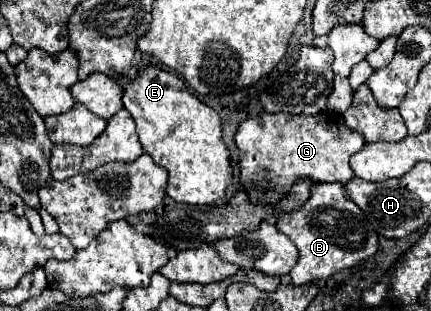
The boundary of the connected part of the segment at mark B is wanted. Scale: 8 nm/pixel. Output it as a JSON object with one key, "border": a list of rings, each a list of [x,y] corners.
{"border":[[[337,182],[313,186],[311,196],[303,208],[279,216],[277,230],[285,234],[299,250],[299,260],[291,270],[291,280],[295,286],[315,282],[319,278],[329,278],[339,270],[355,266],[377,252],[377,232],[361,208],[345,198],[343,184]]]}

